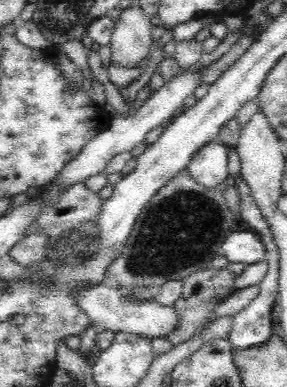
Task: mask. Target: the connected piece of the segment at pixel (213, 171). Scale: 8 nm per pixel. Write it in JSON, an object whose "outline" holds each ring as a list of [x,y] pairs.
{"outline":[[[220,141],[206,142],[193,153],[186,171],[192,180],[214,190],[229,175],[228,164],[227,146]]]}

